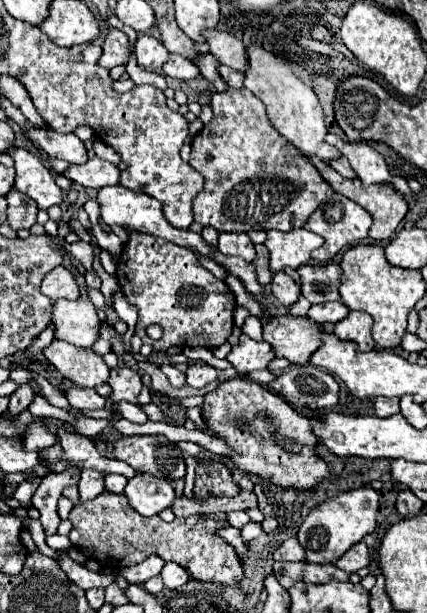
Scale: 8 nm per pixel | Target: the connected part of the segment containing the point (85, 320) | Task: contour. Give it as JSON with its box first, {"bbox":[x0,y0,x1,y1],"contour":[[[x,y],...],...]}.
{"bbox":[53,300,101,348],"contour":[[[57,300],[53,304],[53,322],[57,326],[57,340],[91,348],[99,338],[101,322],[95,306],[89,300]]]}

